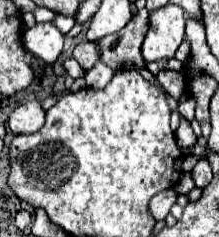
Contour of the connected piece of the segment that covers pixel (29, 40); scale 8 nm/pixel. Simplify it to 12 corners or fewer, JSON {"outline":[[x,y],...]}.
{"outline":[[53,23],[23,33],[23,47],[39,69],[51,67],[63,51],[63,35]]}

